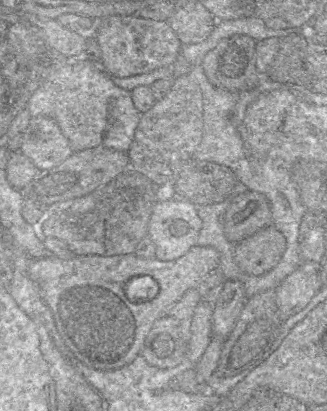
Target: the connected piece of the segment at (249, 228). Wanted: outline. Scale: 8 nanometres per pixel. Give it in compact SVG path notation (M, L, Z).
M251 190L232 199L223 219L225 236L232 243L238 243L269 225L271 212L266 197Z

